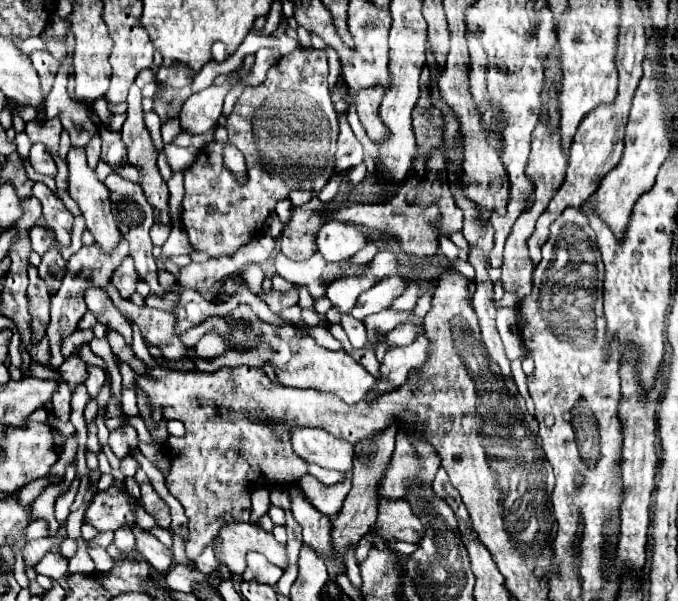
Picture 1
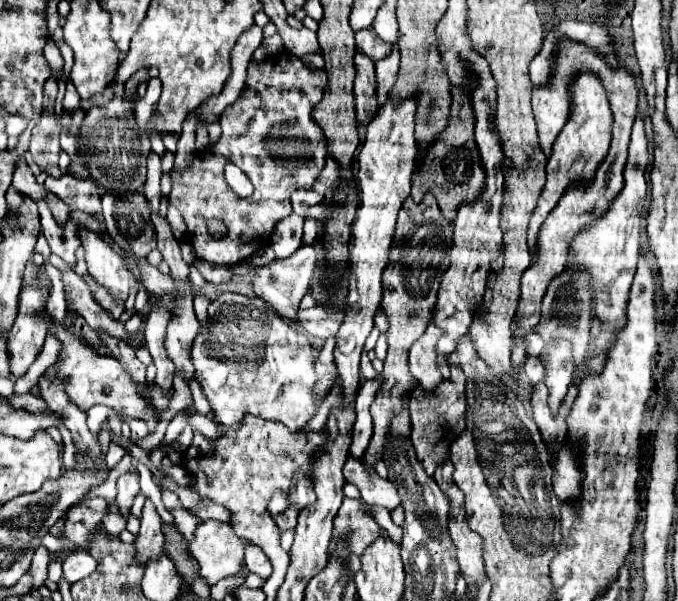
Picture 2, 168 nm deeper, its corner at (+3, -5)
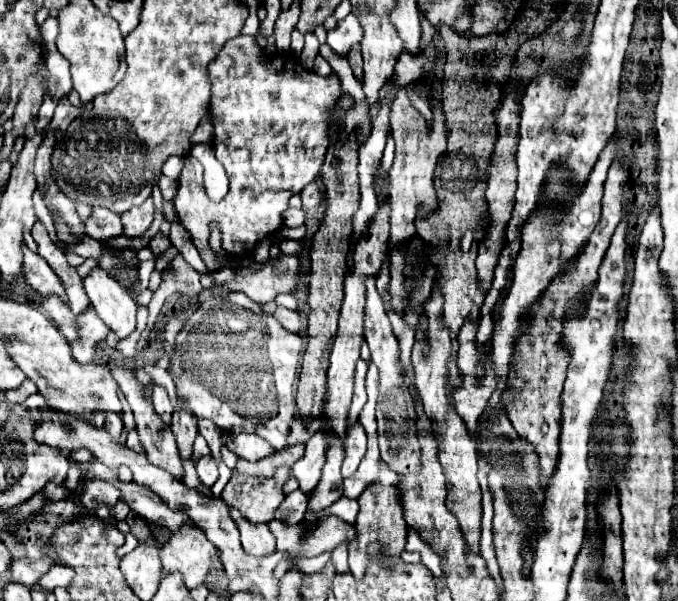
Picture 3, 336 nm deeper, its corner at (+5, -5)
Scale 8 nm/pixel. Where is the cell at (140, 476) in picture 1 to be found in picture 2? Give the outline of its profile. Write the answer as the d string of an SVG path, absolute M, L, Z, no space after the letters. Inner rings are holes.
M147 500L143 506L143 516L141 516L141 532L137 534L137 540L135 540L139 564L145 566L149 560L157 558L163 552L165 538L161 528L163 528L163 522L155 506L151 504L151 500Z

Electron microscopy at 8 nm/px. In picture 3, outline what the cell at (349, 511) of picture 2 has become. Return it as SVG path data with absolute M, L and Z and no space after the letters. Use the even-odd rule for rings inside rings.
M325 516L323 524L319 524L312 534L307 534L301 523L285 526L272 520L268 525L276 538L276 550L287 550L291 558L313 558L323 552L331 552L341 542L349 540L349 524L337 516Z

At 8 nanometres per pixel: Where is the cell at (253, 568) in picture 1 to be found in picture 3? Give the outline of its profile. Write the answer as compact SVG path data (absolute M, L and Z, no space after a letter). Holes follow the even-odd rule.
M231 510L231 518L235 520L239 532L241 532L241 544L243 550L251 556L269 556L275 552L275 536L269 532L267 524L251 524L243 520L243 516L235 510Z

